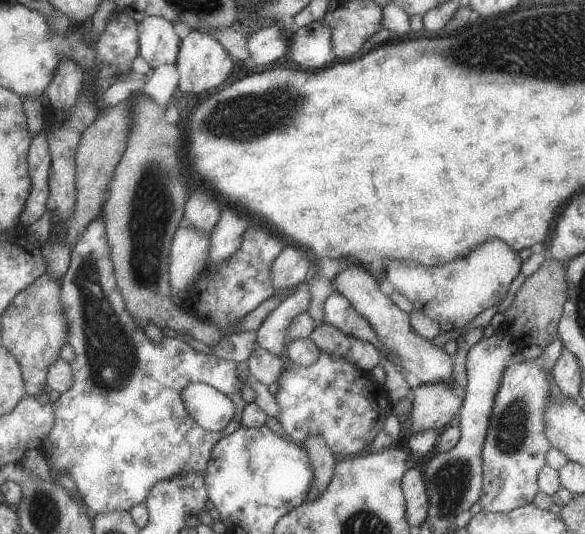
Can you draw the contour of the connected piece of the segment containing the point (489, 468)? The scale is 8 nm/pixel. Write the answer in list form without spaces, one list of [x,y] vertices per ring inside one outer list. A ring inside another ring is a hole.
[[[559,338],[543,348],[534,360],[513,359],[500,376],[494,404],[488,420],[482,451],[482,491],[478,505],[484,512],[504,513],[531,504],[539,492],[536,478],[545,466],[545,453],[551,448],[544,436],[542,414],[550,394],[550,376],[554,362],[563,352]]]

